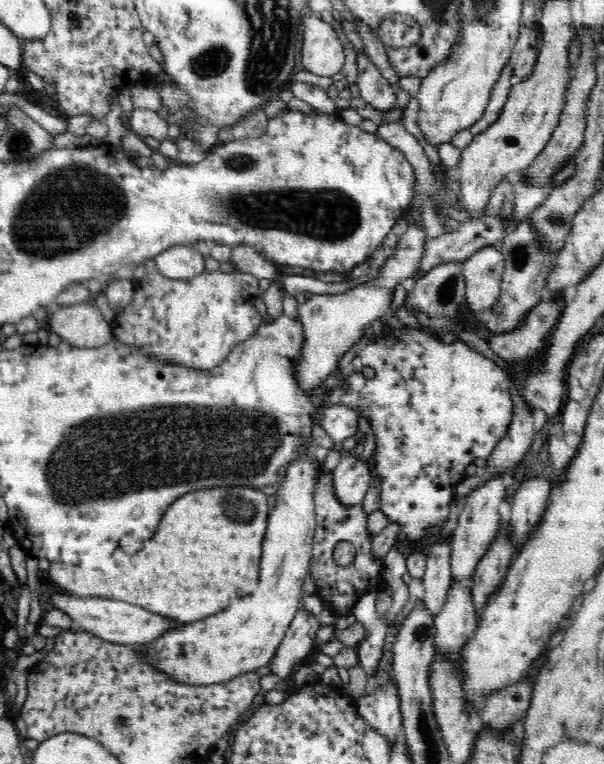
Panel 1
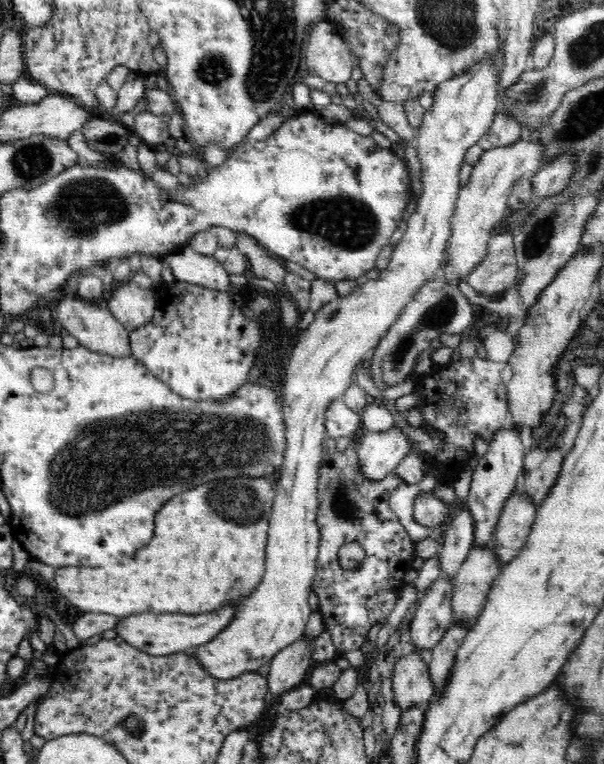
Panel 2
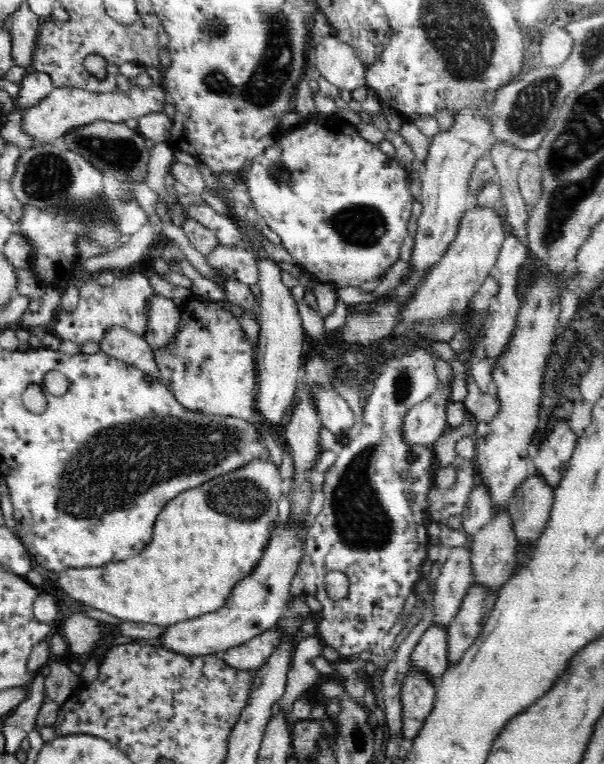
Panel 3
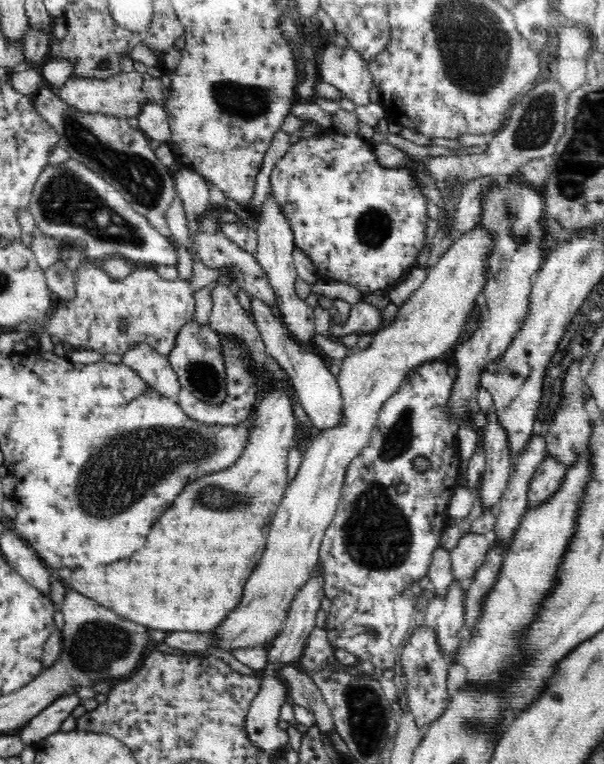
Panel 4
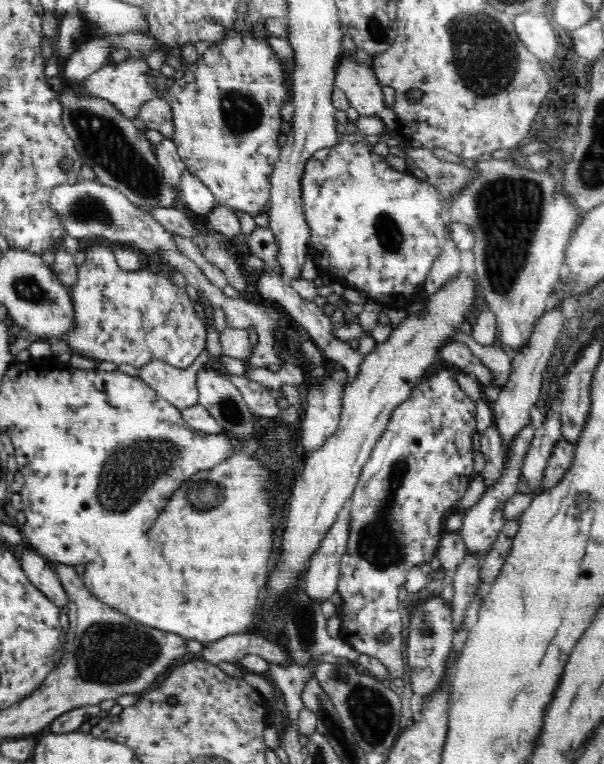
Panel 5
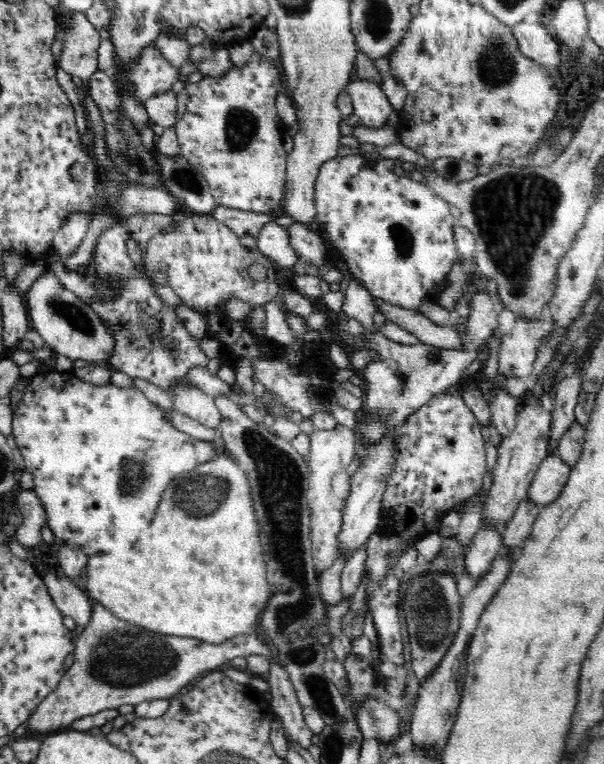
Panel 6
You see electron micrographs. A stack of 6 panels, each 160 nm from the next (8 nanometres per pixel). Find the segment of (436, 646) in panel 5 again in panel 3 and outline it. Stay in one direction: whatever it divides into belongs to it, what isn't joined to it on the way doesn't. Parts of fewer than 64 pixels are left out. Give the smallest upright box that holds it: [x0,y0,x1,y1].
[402,669,436,740]

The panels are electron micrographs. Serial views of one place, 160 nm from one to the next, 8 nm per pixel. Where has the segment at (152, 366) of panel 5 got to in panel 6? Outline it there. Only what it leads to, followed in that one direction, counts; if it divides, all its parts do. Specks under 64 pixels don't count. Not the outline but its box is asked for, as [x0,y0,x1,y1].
[168,380,222,430]

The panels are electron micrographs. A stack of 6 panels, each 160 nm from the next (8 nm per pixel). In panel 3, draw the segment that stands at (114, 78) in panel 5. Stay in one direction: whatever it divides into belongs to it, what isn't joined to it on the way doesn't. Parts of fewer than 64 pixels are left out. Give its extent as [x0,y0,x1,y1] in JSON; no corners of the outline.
[23,82,169,143]

